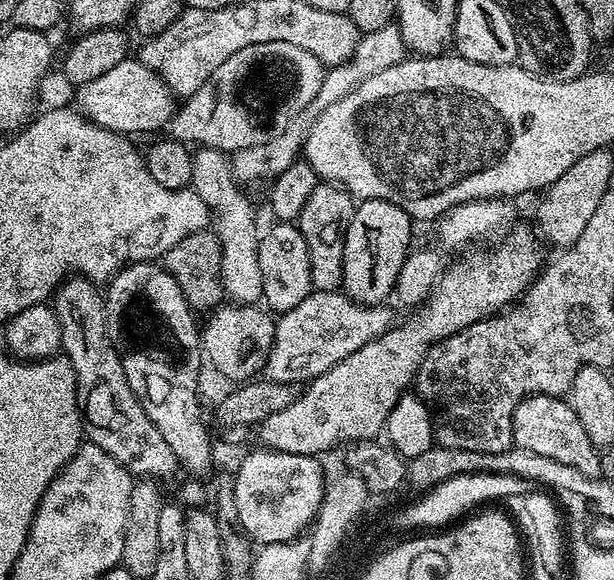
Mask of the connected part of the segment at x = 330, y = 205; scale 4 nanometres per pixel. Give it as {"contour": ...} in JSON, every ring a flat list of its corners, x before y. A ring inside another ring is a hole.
{"contour":[[320,181,309,196,309,201,305,201,305,209,301,209,297,226,305,237,305,245,309,249,311,286,316,291,340,290,343,282,345,233,349,229,349,221,356,206,356,200,342,187,330,181]]}

